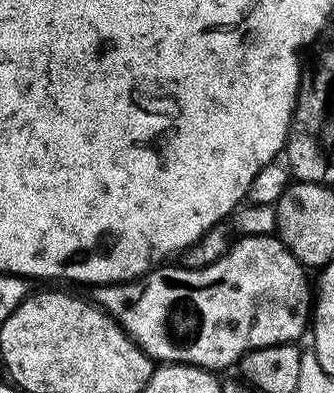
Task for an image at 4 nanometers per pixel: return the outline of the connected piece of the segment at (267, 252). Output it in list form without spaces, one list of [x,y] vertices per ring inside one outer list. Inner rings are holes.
[[[247,234],[239,237],[235,241],[233,248],[224,256],[220,256],[220,260],[216,260],[216,264],[208,264],[208,268],[188,268],[181,264],[175,264],[175,266],[166,265],[170,264],[162,264],[157,268],[151,268],[141,278],[134,278],[131,282],[112,282],[108,286],[93,287],[92,290],[92,294],[94,294],[92,295],[93,301],[101,306],[110,317],[115,318],[122,326],[123,332],[146,353],[147,358],[155,363],[169,364],[179,362],[185,366],[199,366],[202,370],[222,372],[225,366],[230,366],[233,362],[234,365],[239,363],[243,356],[252,350],[297,343],[299,341],[297,338],[302,333],[305,335],[311,325],[312,286],[311,283],[310,286],[306,283],[307,271],[302,263],[296,260],[296,256],[292,256],[292,252],[283,244],[281,238],[274,234]]]

